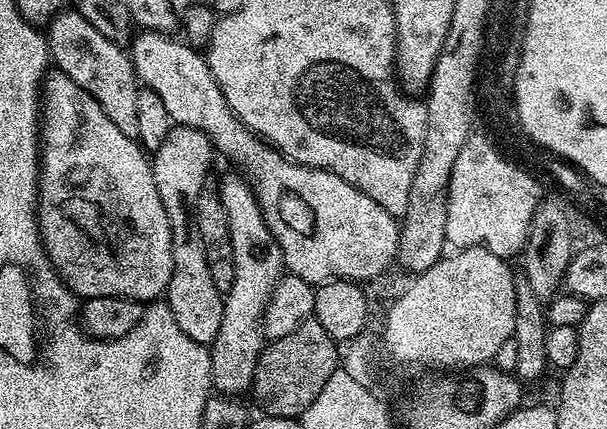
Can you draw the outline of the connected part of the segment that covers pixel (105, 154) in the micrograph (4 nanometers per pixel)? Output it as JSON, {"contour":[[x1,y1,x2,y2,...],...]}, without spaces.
{"contour":[[59,71,49,72,42,86,38,216,45,251,77,298,125,297,149,303,167,294,170,275,174,275,170,219,166,219,166,207,158,199,158,187,154,187,149,154,118,131,94,95]]}

